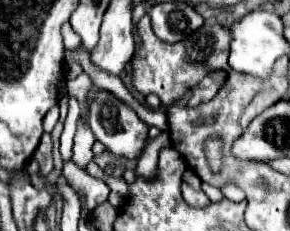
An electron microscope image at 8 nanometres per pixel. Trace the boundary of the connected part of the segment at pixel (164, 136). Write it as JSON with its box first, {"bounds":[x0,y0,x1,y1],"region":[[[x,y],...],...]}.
{"bounds":[136,132,172,176],"region":[[[162,132],[158,134],[156,138],[148,138],[148,144],[144,146],[144,152],[138,160],[138,168],[136,168],[136,174],[138,176],[152,176],[156,172],[156,164],[158,164],[158,154],[162,148],[170,146],[172,142],[168,140],[168,132]]]}

